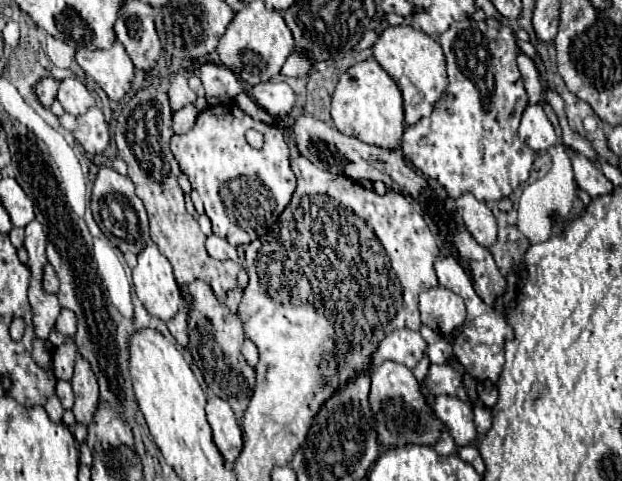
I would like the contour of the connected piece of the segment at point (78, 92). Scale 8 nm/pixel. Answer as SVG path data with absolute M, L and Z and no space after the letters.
M65 78L59 84L57 100L63 104L65 112L69 112L73 116L81 116L91 106L95 106L95 98L91 96L91 92L77 78Z

